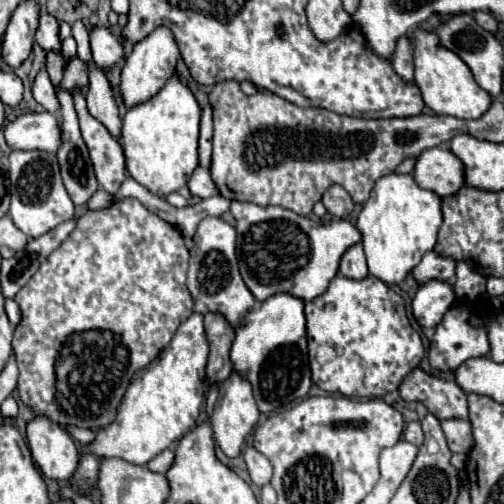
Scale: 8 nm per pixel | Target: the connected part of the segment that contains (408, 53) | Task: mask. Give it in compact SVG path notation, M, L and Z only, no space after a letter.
M401 37L397 41L397 51L393 55L393 69L395 73L407 83L413 83L413 49L411 49L411 41L407 37Z

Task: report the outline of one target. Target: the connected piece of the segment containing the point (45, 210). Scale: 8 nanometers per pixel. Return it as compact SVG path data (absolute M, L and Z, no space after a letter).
M11 151L9 153L9 179L11 179L11 209L9 217L27 235L39 237L55 225L73 217L73 201L61 181L59 163L55 153L47 151Z

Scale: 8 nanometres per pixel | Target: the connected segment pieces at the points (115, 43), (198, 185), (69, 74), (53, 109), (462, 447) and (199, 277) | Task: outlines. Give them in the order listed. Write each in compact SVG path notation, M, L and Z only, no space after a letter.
M93 29L89 37L91 37L93 61L99 65L99 69L107 69L123 57L121 39L115 37L111 29Z
M205 167L195 169L195 173L193 173L191 181L189 181L189 191L191 191L191 195L197 195L201 199L211 197L211 195L217 193L215 183L213 183L213 179L209 175L209 169L205 169Z
M79 59L69 61L65 65L65 75L63 75L63 81L61 81L59 87L67 89L67 91L73 91L75 87L81 87L81 91L85 93L87 91L87 67Z
M41 71L33 83L33 97L37 103L41 103L49 113L57 113L59 111L59 101L55 95L55 89L51 87L49 75L47 71Z
M447 419L441 421L447 445L451 453L469 453L473 447L473 435L471 435L471 423L463 419Z
M205 217L197 227L193 243L195 249L191 251L191 259L189 259L187 287L193 295L195 311L221 313L231 327L237 327L243 315L255 307L255 299L239 275L237 257L235 257L235 229L229 223L225 223L221 217Z

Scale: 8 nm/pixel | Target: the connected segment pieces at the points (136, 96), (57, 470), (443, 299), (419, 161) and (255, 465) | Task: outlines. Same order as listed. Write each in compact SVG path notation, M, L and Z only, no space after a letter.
M157 27L151 35L147 35L143 41L133 45L131 55L125 59L125 65L121 69L121 83L119 91L123 97L125 107L135 107L139 103L149 101L153 95L161 91L165 81L169 79L169 73L175 73L175 63L179 59L179 49L175 45L173 33L167 27Z
M39 415L27 425L27 439L33 461L45 477L63 483L75 477L79 451L63 427Z
M425 281L413 299L413 315L421 327L437 327L449 307L455 303L455 291L447 281Z
M433 147L415 159L413 179L419 187L449 197L463 187L463 165L447 147Z
M247 445L245 451L243 451L243 459L245 459L245 463L247 463L251 481L253 481L257 487L263 487L263 485L267 485L267 483L271 481L273 467L271 467L271 463L267 461L267 457L263 457L255 447Z

